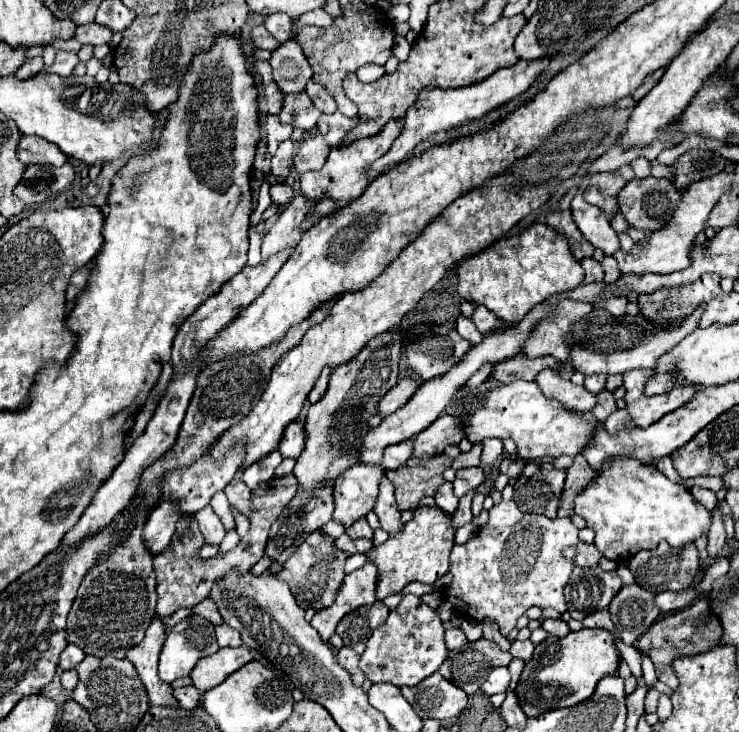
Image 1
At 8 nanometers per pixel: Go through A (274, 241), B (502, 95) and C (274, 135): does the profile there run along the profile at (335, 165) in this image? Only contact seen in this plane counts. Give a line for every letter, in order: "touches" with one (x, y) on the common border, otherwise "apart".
A: touches (310, 197)
B: touches (387, 151)
C: apart

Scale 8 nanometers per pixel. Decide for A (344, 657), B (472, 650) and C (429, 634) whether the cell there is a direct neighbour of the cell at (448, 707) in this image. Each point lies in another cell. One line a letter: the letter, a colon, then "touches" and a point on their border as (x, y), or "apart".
A: apart
B: touches (453, 684)
C: touches (420, 680)

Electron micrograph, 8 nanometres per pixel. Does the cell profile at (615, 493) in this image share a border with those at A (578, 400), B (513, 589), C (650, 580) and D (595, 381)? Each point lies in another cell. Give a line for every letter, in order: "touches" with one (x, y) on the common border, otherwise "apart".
A: apart
B: touches (597, 549)
C: touches (657, 545)
D: apart

